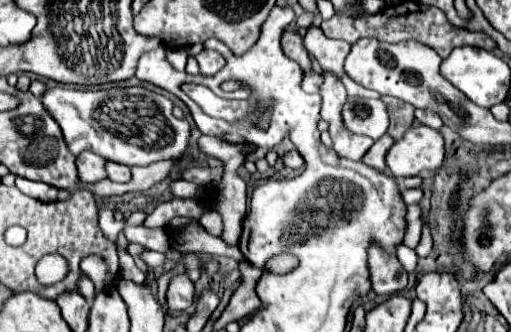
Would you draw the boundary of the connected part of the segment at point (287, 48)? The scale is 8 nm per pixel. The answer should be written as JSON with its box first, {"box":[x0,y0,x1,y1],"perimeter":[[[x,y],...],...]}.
{"box":[282,32,310,70],"perimeter":[[[284,32],[284,36],[282,36],[282,50],[286,52],[288,58],[298,62],[302,70],[310,70],[310,56],[308,56],[308,52],[304,48],[302,36],[298,36],[296,32]]]}

